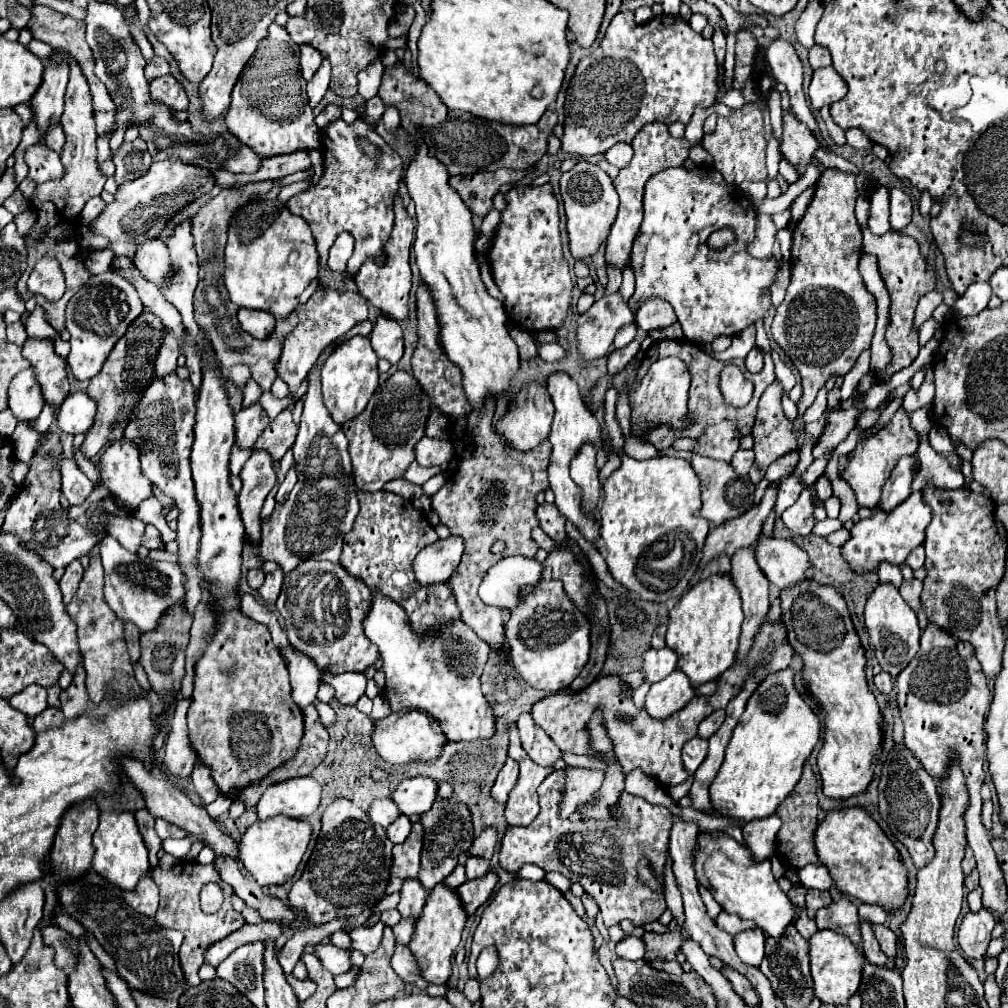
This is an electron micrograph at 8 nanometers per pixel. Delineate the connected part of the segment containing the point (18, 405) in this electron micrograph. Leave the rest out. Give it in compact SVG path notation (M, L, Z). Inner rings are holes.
M32 368L20 372L8 388L8 408L20 422L36 420L42 412L44 400L40 398L40 386L32 378Z

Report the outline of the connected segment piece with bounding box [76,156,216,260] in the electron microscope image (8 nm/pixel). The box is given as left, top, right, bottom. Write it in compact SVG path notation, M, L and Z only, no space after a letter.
M168 158L162 162L152 162L148 172L136 180L124 182L116 190L116 200L104 208L96 218L92 228L80 228L76 242L82 248L104 250L112 248L116 256L126 256L134 260L136 248L146 240L160 238L166 222L178 214L184 206L208 194L216 184L214 174L208 168L184 162L180 158Z

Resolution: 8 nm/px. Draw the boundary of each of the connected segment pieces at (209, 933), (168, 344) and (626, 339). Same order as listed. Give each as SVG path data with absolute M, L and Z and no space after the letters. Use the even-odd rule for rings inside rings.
M184 860L174 864L170 870L162 870L162 868L154 868L152 876L160 888L160 906L158 912L154 916L154 920L164 926L164 928L174 928L184 932L184 942L180 948L180 964L184 970L184 976L188 978L190 986L198 986L200 978L198 978L198 968L204 964L204 950L206 946L210 946L212 942L218 942L220 938L226 938L226 934L238 930L244 924L244 918L240 912L232 910L230 904L230 896L232 896L232 886L228 886L226 882L222 882L220 874L214 870L214 864L198 864L196 860ZM204 884L218 884L224 892L224 904L216 914L204 914L202 910L198 910L198 892L202 890Z
M166 332L164 336L164 342L158 350L158 356L156 356L156 376L164 376L164 374L170 374L176 370L176 358L180 354L180 346L174 338L172 332Z
M632 320L630 324L626 324L626 326L622 326L622 330L616 334L616 340L614 340L614 348L624 348L624 346L628 346L634 338L636 338L636 332L638 332L638 324L636 324L636 320Z

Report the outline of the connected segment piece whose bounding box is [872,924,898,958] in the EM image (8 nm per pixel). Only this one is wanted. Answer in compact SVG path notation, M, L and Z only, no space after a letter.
M874 924L874 934L882 946L882 952L888 956L888 958L894 958L896 956L896 944L898 944L898 936L888 928L888 926L878 926Z

